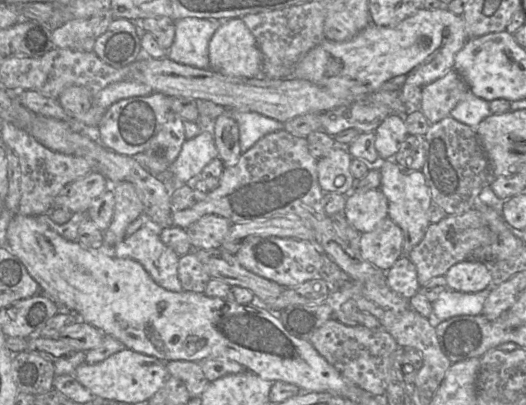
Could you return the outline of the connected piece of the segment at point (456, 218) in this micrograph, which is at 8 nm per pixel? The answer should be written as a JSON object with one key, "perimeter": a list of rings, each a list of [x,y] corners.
{"perimeter":[[[470,209],[463,214],[447,215],[438,223],[430,223],[423,239],[412,249],[408,257],[416,266],[418,283],[422,287],[430,279],[444,276],[459,262],[493,262],[492,249],[495,242],[496,234],[489,228],[482,214],[476,209]]]}

